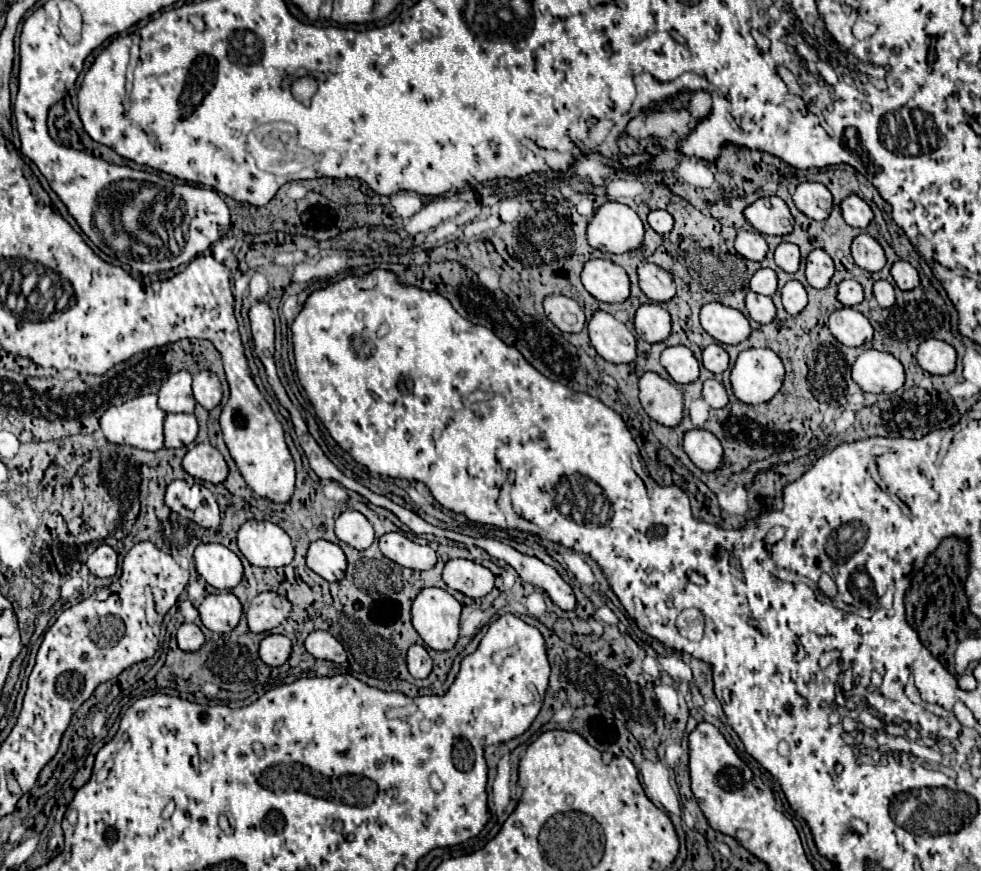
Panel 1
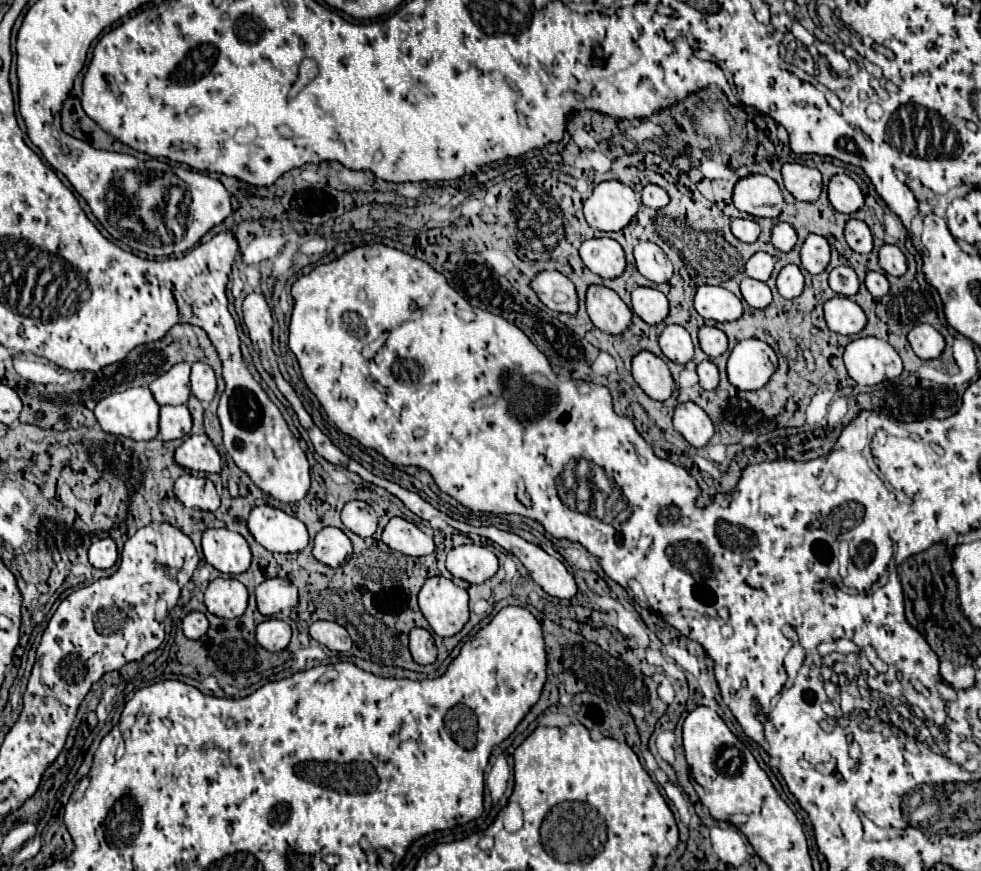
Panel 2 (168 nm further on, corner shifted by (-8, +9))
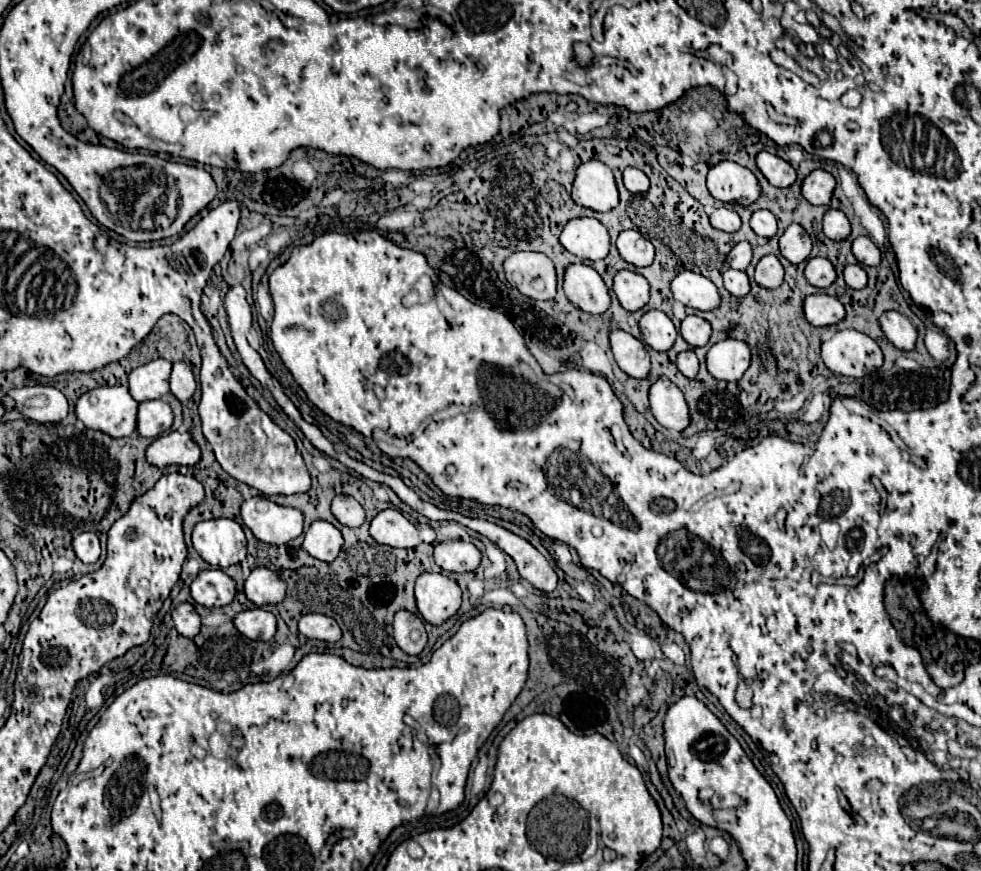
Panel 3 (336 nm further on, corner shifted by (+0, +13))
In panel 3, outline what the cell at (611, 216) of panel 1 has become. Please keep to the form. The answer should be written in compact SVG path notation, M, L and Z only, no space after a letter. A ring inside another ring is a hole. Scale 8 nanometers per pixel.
M586 161L578 167L572 185L576 205L592 211L612 211L620 203L620 193L610 167L600 161Z

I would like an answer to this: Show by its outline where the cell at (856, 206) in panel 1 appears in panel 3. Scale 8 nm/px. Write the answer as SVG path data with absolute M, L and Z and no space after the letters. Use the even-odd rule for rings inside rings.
M824 169L812 171L802 183L802 195L812 205L828 205L836 189L836 179Z

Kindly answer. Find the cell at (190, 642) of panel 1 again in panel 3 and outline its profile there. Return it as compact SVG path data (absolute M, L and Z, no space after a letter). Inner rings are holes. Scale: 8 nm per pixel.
M180 603L174 611L172 611L172 621L174 627L180 635L184 637L194 637L200 633L200 615L194 611L194 607L190 603Z

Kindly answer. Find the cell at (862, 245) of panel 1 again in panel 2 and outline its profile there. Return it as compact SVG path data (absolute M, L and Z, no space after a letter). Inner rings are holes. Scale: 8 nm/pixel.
M848 219L846 227L844 227L844 237L846 237L846 243L856 253L870 253L872 251L872 233L864 221Z

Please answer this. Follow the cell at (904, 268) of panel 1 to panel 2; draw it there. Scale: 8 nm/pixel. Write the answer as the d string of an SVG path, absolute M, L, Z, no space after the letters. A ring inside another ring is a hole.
M882 245L878 249L878 265L888 275L904 275L906 273L906 259L896 245Z

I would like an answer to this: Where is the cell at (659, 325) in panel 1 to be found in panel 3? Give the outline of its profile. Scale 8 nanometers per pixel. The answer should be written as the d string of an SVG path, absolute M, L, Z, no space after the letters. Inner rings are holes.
M618 271L614 277L614 293L626 311L640 311L650 301L648 281L634 271Z

